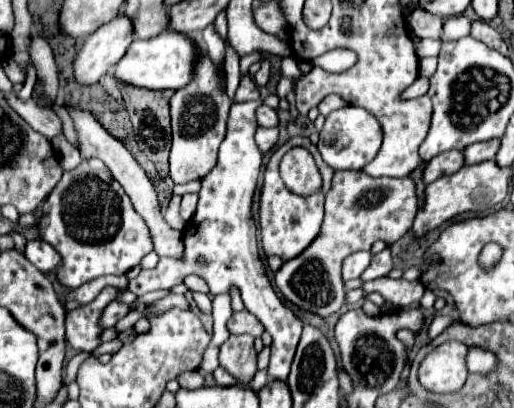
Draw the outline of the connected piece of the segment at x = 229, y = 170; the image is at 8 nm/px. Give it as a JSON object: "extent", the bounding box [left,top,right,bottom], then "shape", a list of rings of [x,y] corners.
{"extent":[129,100,303,380],"shape":[[[263,100],[235,102],[229,112],[227,136],[219,148],[219,160],[215,168],[201,180],[197,210],[189,222],[185,234],[185,256],[183,262],[171,262],[171,258],[161,258],[153,270],[143,270],[137,278],[129,280],[129,290],[137,296],[145,296],[155,290],[169,290],[183,282],[187,274],[199,274],[211,288],[211,294],[227,294],[233,286],[239,290],[245,310],[257,316],[257,320],[271,334],[271,360],[267,368],[267,376],[275,380],[287,380],[293,354],[297,342],[301,338],[303,322],[287,308],[281,298],[275,294],[269,278],[267,266],[259,256],[257,246],[257,226],[253,220],[251,204],[253,194],[259,180],[263,154],[255,144],[257,118],[255,110],[263,104]]]}

